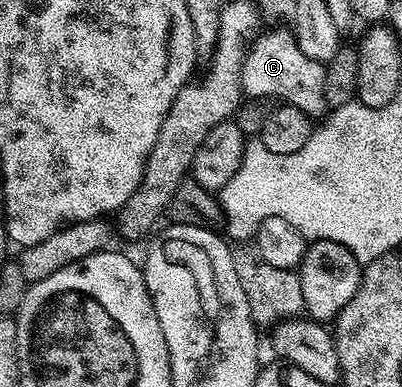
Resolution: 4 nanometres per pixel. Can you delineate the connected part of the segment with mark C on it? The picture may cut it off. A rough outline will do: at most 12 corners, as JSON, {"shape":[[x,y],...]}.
{"shape":[[289,28],[262,31],[242,64],[246,97],[318,119],[328,109],[323,62]]}

